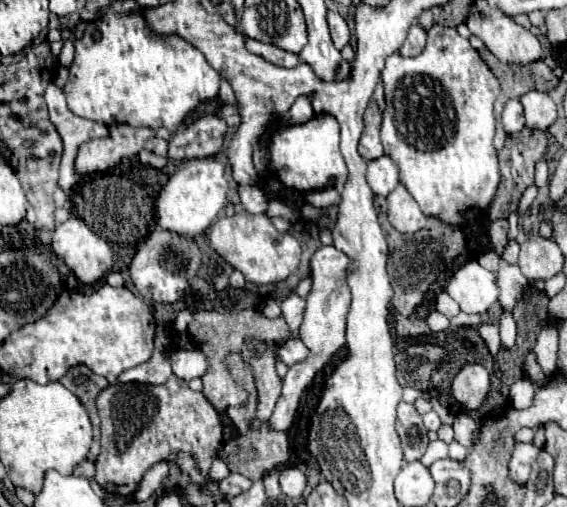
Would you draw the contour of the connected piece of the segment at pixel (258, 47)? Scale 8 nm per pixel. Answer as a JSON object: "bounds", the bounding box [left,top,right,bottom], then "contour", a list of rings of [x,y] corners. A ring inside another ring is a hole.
{"bounds":[245,38,299,68],"contour":[[[245,38],[245,46],[247,46],[249,52],[253,52],[253,54],[265,58],[267,62],[271,62],[271,64],[275,64],[275,66],[291,68],[291,66],[297,66],[297,64],[299,64],[299,56],[297,56],[297,54],[279,50],[277,46],[271,46],[271,44],[253,40],[253,38]]]}

